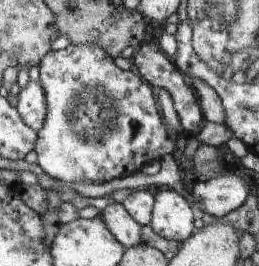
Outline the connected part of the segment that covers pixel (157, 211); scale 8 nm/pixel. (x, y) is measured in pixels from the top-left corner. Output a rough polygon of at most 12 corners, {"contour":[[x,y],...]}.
{"contour":[[158,193],[150,226],[182,244],[196,232],[182,195]]}

